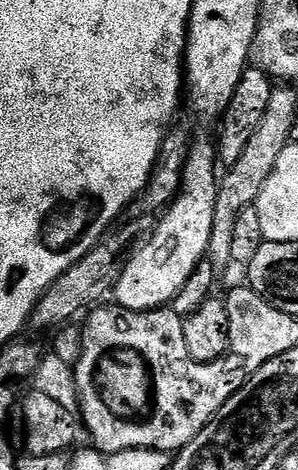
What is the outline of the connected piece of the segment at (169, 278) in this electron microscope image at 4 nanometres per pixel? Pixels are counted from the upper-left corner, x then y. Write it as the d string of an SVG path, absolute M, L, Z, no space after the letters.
M200 141L193 142L192 151L188 154L188 163L184 166L184 180L180 182L180 194L172 200L170 206L159 216L158 222L155 224L154 230L149 234L148 238L143 243L139 244L133 250L132 254L128 256L128 262L124 264L122 273L116 278L116 285L114 288L114 303L115 306L125 307L131 311L159 311L167 308L171 304L172 298L182 289L182 285L186 285L186 281L190 281L190 273L196 271L196 266L199 263L205 262L208 254L208 246L210 245L210 229L214 229L214 201L216 200L216 188L218 186L218 156L215 146L211 142L200 143Z

